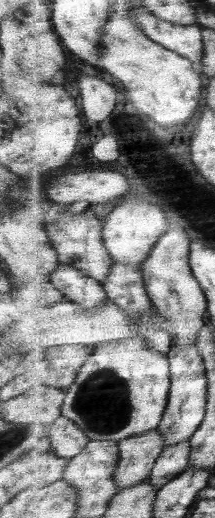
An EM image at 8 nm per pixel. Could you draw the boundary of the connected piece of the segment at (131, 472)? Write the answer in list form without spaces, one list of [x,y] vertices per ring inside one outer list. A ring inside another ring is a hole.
[[[160,429],[121,441],[121,463],[116,473],[118,488],[127,489],[149,480],[166,447]]]

